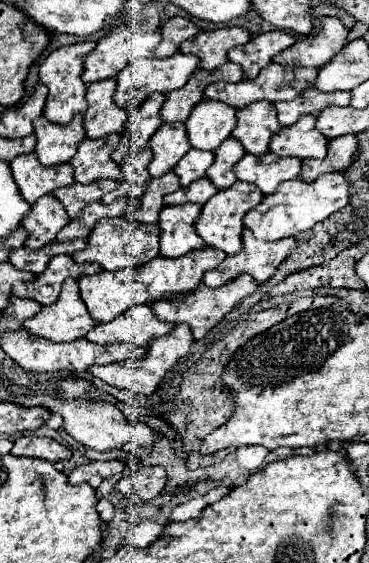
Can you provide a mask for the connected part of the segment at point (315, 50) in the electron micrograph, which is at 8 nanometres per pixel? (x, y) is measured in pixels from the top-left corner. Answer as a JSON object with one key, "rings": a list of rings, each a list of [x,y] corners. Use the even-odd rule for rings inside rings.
{"rings":[[[323,17],[323,29],[309,39],[297,41],[293,47],[281,51],[273,57],[273,63],[281,65],[297,65],[297,67],[323,67],[329,63],[345,45],[347,45],[347,29],[337,17]]]}

